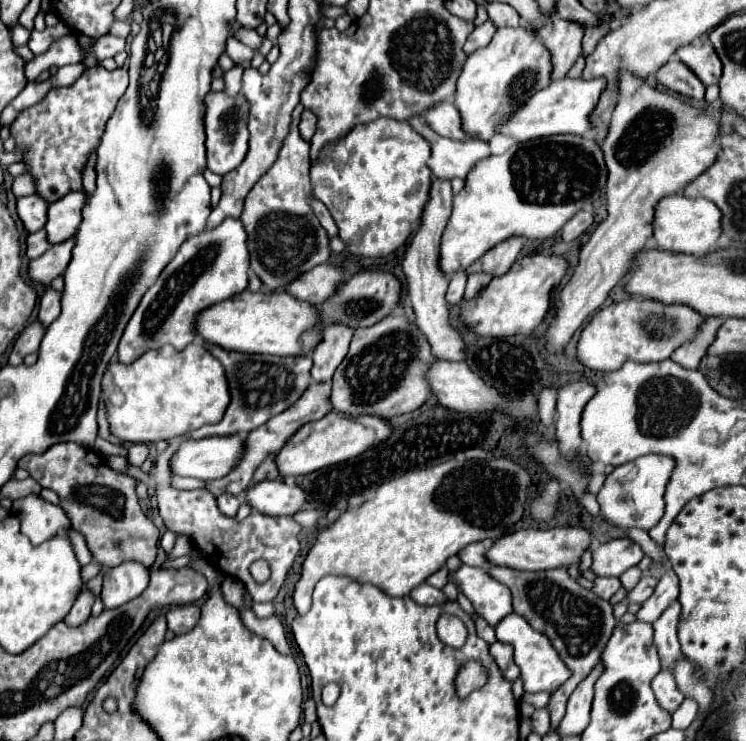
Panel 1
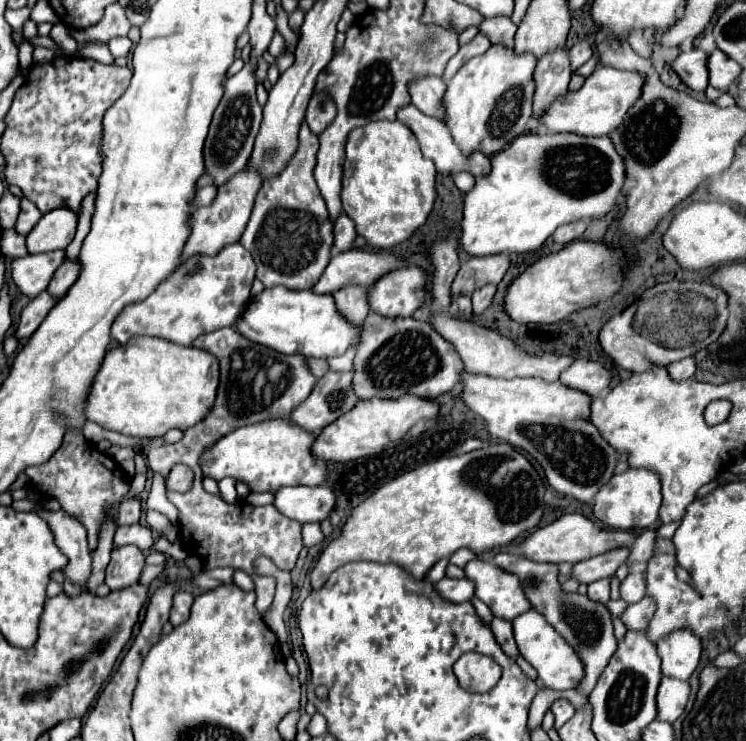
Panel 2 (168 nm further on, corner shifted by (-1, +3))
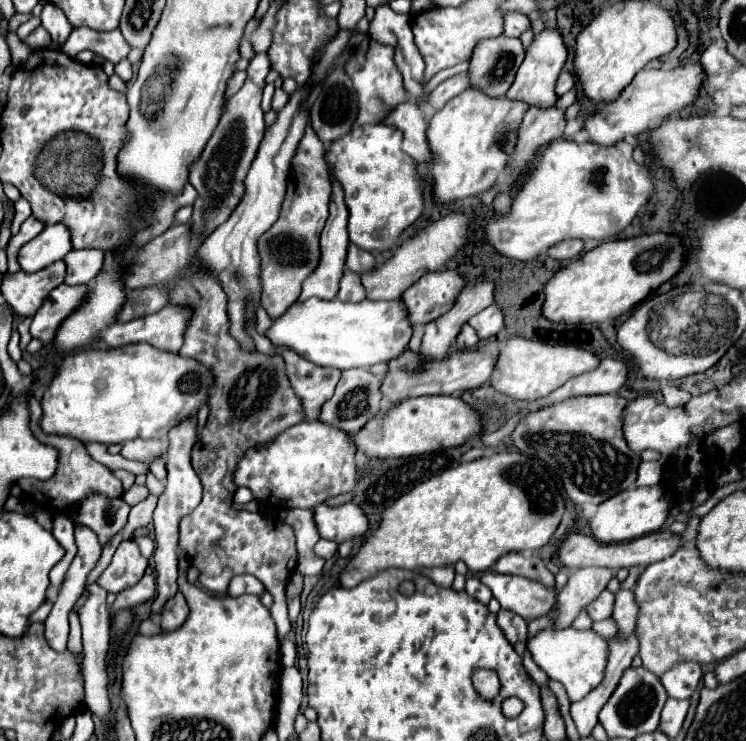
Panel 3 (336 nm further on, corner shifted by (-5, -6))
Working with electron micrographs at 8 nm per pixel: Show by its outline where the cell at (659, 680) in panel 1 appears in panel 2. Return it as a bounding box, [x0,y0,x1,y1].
[656,677,690,723]

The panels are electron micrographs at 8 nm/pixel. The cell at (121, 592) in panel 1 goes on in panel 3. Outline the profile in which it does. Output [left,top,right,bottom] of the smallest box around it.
[98,540,148,594]

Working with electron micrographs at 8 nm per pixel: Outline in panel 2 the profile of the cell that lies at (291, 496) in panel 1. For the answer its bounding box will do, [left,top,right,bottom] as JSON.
[274,485,334,523]

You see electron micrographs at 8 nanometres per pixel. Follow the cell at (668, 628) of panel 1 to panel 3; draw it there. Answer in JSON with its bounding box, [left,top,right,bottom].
[660,662,702,700]

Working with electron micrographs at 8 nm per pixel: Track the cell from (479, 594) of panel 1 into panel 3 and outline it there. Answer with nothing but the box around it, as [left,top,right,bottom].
[480,570,558,618]

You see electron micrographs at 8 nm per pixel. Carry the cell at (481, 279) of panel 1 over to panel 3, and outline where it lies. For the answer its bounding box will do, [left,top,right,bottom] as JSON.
[468,304,504,340]

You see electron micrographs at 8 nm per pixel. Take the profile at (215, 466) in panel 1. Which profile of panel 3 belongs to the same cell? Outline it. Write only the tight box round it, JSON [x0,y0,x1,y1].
[234,422,356,508]

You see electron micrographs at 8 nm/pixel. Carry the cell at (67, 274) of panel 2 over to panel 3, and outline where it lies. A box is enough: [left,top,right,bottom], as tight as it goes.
[64,248,104,284]

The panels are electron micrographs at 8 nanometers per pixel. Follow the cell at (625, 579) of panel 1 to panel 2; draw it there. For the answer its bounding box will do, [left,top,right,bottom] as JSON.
[628,529,656,565]

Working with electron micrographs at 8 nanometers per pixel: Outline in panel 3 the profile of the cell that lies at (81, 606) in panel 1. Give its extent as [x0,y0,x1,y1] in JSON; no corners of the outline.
[72,492,130,546]

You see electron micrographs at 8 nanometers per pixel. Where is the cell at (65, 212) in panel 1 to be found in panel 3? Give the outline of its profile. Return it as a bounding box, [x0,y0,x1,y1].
[18,224,72,272]

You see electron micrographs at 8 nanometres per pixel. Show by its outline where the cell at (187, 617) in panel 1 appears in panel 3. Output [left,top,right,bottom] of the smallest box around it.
[158,592,188,630]

